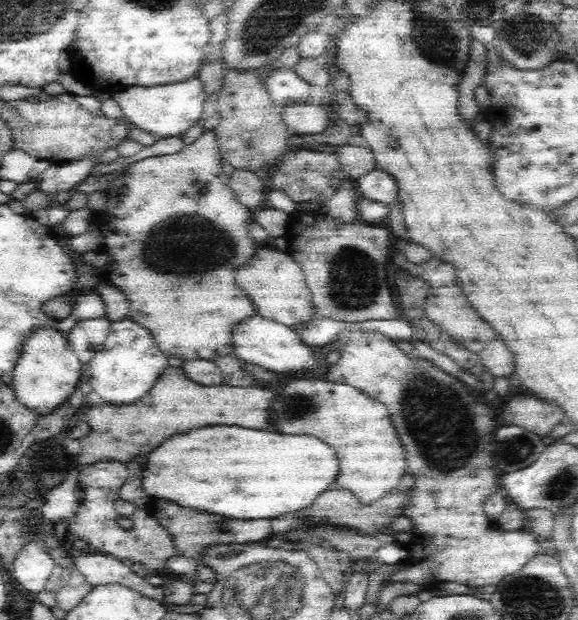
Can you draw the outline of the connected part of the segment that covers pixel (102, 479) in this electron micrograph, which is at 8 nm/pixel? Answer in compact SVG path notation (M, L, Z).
M99 461L91 466L85 466L83 471L79 473L78 486L84 493L83 501L80 505L80 510L75 515L68 519L68 529L73 539L81 539L85 545L93 545L97 549L98 553L103 553L107 556L113 556L118 560L131 563L141 563L145 569L148 569L149 573L155 574L165 568L167 559L171 559L173 555L176 555L173 540L171 535L167 533L167 530L163 526L159 525L159 522L152 516L147 508L135 509L130 519L133 522L131 529L123 529L117 522L119 516L115 509L115 502L119 499L119 488L126 482L129 473L127 473L127 467L125 463L120 461Z

